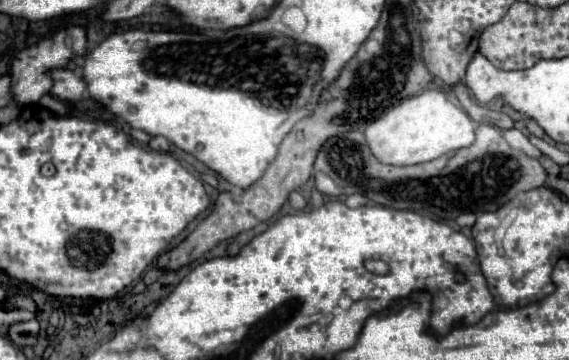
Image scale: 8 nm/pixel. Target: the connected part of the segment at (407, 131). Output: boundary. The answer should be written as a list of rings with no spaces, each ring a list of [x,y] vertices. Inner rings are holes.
[[[428,89],[420,95],[404,99],[400,105],[392,107],[386,115],[366,127],[368,147],[372,149],[376,159],[388,165],[426,163],[450,151],[472,145],[474,137],[476,123],[460,105],[446,99],[444,91],[440,89]]]

